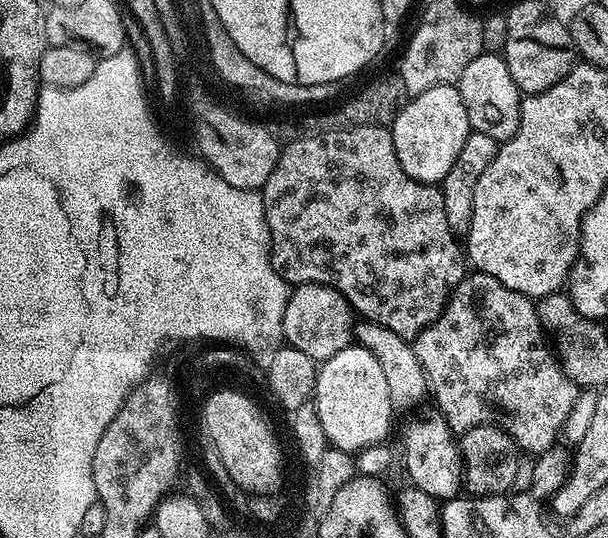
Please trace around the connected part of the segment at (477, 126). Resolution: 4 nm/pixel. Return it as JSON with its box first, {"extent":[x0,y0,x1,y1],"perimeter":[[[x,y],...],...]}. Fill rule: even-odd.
{"extent":[458,52,520,143],"perimeter":[[[485,52],[470,63],[466,72],[462,72],[458,83],[462,104],[466,104],[468,125],[475,133],[485,134],[496,143],[513,138],[518,132],[520,123],[520,89],[514,84],[514,76],[510,76],[510,68],[506,68],[503,57],[496,52]]]}

